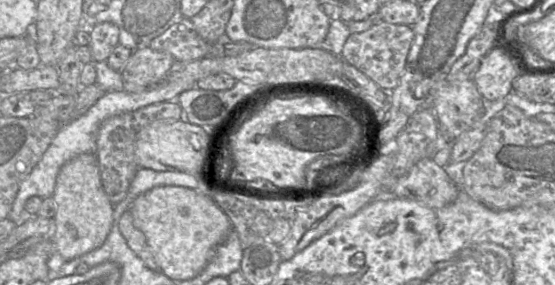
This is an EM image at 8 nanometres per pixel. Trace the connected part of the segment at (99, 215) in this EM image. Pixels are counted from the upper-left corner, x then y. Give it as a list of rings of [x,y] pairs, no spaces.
[[[80,154],[61,167],[52,198],[56,203],[56,214],[51,241],[61,258],[70,260],[103,245],[112,227],[114,206],[102,187],[95,154]]]

